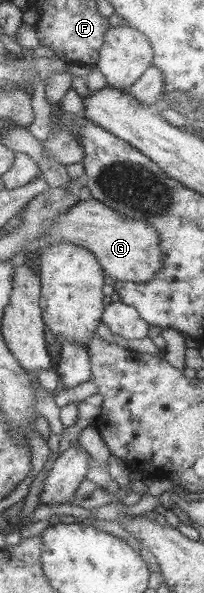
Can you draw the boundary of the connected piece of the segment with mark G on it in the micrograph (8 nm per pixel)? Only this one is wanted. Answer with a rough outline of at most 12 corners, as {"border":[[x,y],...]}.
{"border":[[89,196],[21,255],[67,242],[106,275],[148,282],[166,266],[153,224]]}

